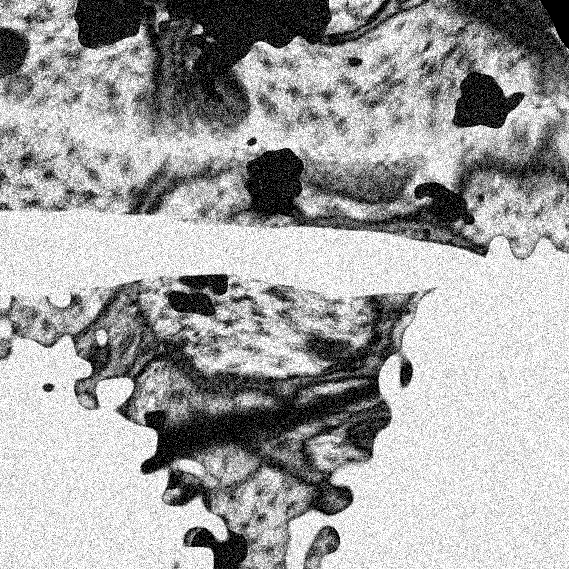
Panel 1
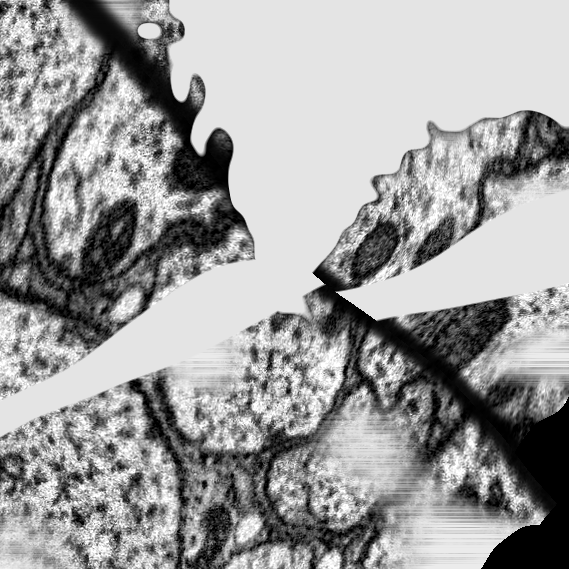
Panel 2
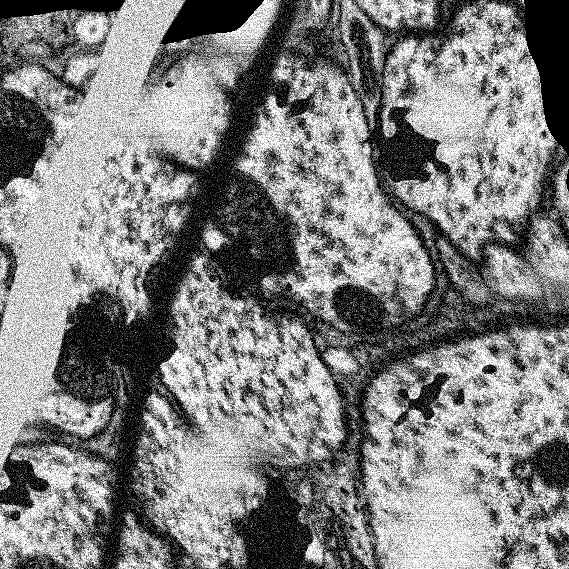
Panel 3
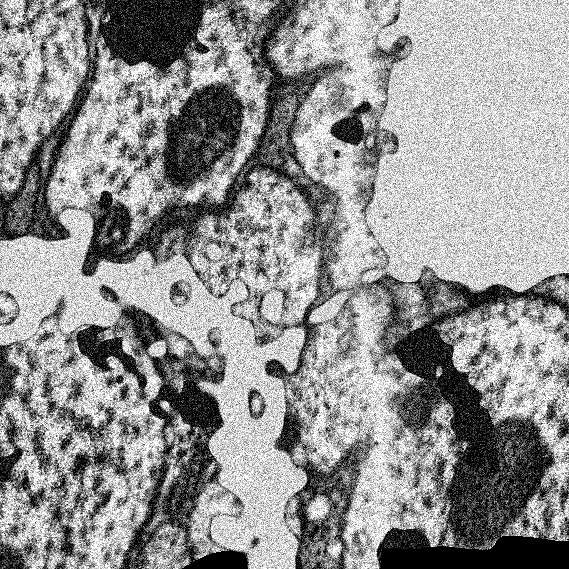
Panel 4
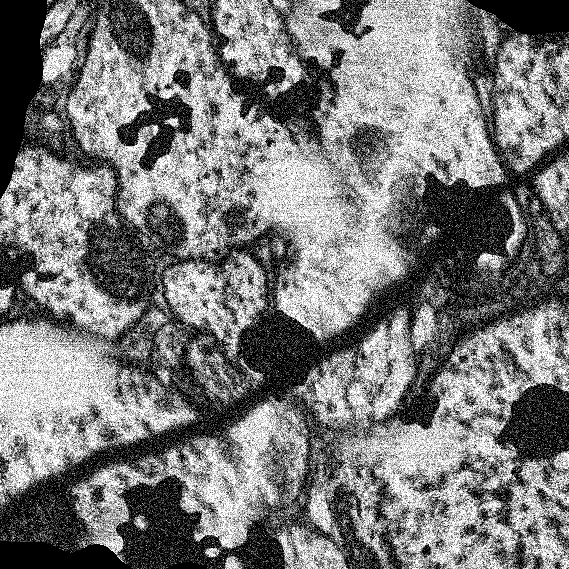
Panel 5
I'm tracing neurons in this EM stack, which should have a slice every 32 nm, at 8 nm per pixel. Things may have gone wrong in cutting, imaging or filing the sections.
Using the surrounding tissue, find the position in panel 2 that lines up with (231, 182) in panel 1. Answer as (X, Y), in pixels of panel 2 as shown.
(167, 268)

